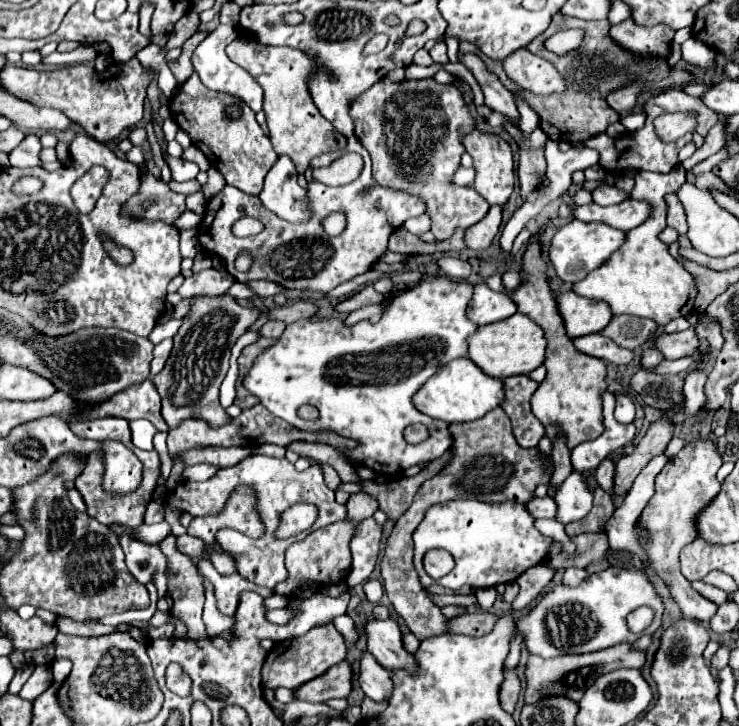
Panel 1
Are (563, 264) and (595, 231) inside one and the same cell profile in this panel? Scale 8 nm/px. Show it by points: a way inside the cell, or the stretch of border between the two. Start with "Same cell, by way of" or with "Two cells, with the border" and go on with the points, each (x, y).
Same cell, by way of (578, 251)

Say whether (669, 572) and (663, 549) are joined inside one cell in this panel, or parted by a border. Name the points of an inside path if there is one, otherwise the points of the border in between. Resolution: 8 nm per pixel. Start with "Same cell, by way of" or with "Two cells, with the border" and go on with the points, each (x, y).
Same cell, by way of (661, 561)

